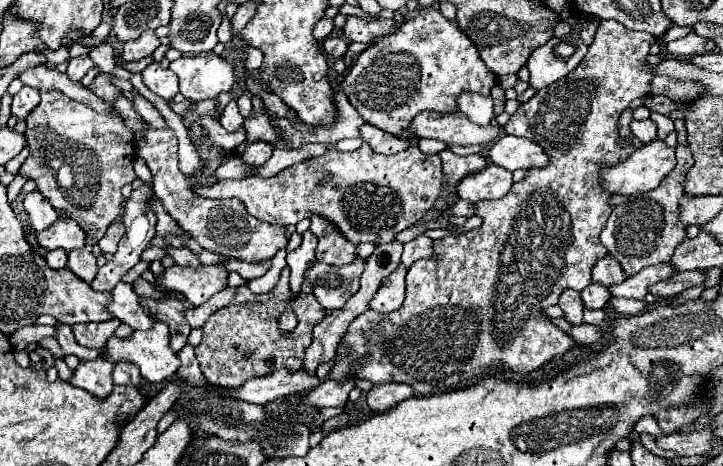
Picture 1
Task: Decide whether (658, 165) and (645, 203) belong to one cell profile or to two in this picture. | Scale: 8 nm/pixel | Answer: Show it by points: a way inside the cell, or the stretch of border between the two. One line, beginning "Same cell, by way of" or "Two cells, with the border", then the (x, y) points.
Two cells, with the border (630, 197), (635, 194), (650, 193), (651, 190), (655, 190), (657, 186), (661, 185), (661, 182), (675, 169), (675, 166), (677, 166), (675, 148)

